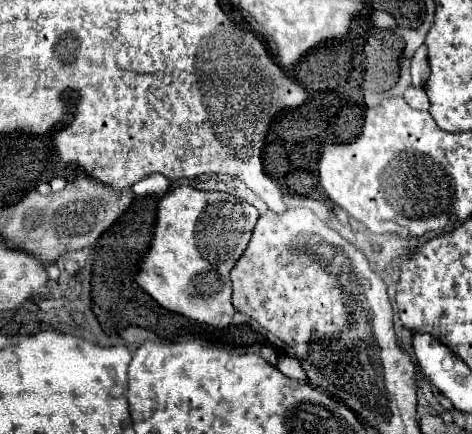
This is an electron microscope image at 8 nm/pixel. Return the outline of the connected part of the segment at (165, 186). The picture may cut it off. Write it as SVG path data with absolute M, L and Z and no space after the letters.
M152 173L152 175L148 175L142 181L138 181L132 187L134 195L138 195L138 197L152 197L154 201L160 201L168 193L168 189L170 189L170 181L164 175L160 175L160 173Z

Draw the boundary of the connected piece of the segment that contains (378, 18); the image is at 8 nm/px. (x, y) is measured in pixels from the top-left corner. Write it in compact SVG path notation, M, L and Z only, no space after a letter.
M374 10L369 20L371 24L374 23L376 27L383 29L391 30L396 27L394 18L390 14L382 10Z

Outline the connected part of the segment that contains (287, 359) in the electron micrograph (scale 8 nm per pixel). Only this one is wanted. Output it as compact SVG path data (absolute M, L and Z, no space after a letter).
M290 355L280 357L278 363L276 363L276 367L278 367L284 375L288 375L288 377L294 377L294 379L306 381L306 373L304 373L304 369L302 369L300 363L298 363L294 357L290 357Z

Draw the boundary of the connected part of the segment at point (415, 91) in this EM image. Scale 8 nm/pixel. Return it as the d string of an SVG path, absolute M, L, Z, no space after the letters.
M408 87L404 91L404 99L406 103L412 107L412 109L418 109L418 111L428 111L430 109L430 103L428 103L428 97L424 93L422 87Z

